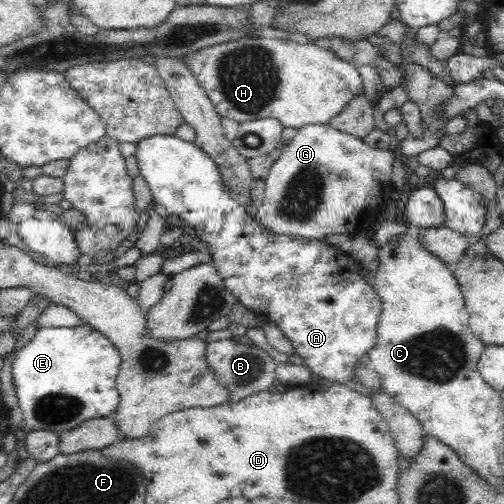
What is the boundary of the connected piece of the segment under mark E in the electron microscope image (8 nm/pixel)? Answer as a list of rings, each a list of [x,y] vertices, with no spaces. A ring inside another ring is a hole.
[[[83,322],[78,326],[38,328],[34,337],[21,346],[12,360],[14,386],[26,424],[33,430],[50,430],[61,434],[87,420],[113,416],[120,404],[120,393],[116,386],[120,365],[120,351],[93,326]]]

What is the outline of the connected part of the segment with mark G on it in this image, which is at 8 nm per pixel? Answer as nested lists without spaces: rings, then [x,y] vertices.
[[[310,124],[304,125],[297,129],[293,137],[284,143],[282,154],[280,158],[274,162],[272,169],[269,171],[266,180],[265,192],[262,200],[259,201],[257,221],[260,227],[269,231],[269,234],[276,234],[277,236],[292,236],[293,238],[300,237],[302,239],[310,240],[324,240],[331,235],[362,235],[372,227],[372,220],[376,219],[380,214],[380,209],[386,204],[394,192],[391,185],[391,175],[393,172],[393,154],[388,149],[376,149],[366,145],[361,138],[352,134],[345,133],[341,130],[332,128],[329,124]]]

